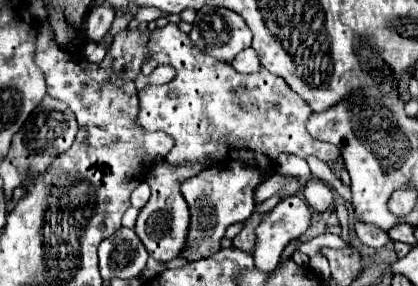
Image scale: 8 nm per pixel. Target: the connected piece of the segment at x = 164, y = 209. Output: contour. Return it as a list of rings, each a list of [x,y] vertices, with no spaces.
[[[208,159],[206,165],[170,165],[170,163],[160,163],[152,169],[148,185],[152,189],[152,197],[150,201],[140,209],[140,215],[136,219],[136,235],[140,237],[140,241],[144,243],[146,251],[150,257],[154,257],[156,261],[170,261],[174,257],[180,255],[180,247],[184,247],[184,239],[188,233],[188,205],[182,199],[180,193],[180,185],[182,181],[190,179],[192,173],[190,171],[202,171],[204,167],[210,167],[210,163],[216,163],[216,159]]]

